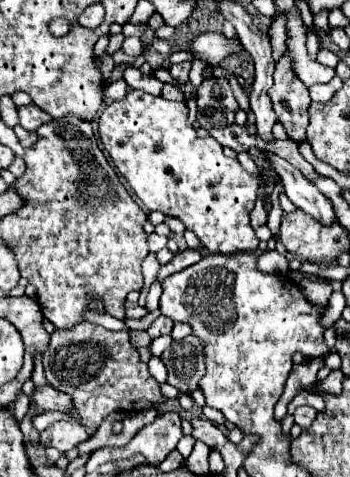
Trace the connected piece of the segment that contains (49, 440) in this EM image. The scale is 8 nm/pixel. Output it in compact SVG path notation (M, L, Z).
M71 408L71 410L67 410L67 414L71 416L71 420L53 422L51 426L47 426L41 432L41 444L43 444L43 448L51 448L53 446L59 452L67 452L67 450L75 448L77 444L81 444L81 442L91 438L87 428L75 416L75 410Z

